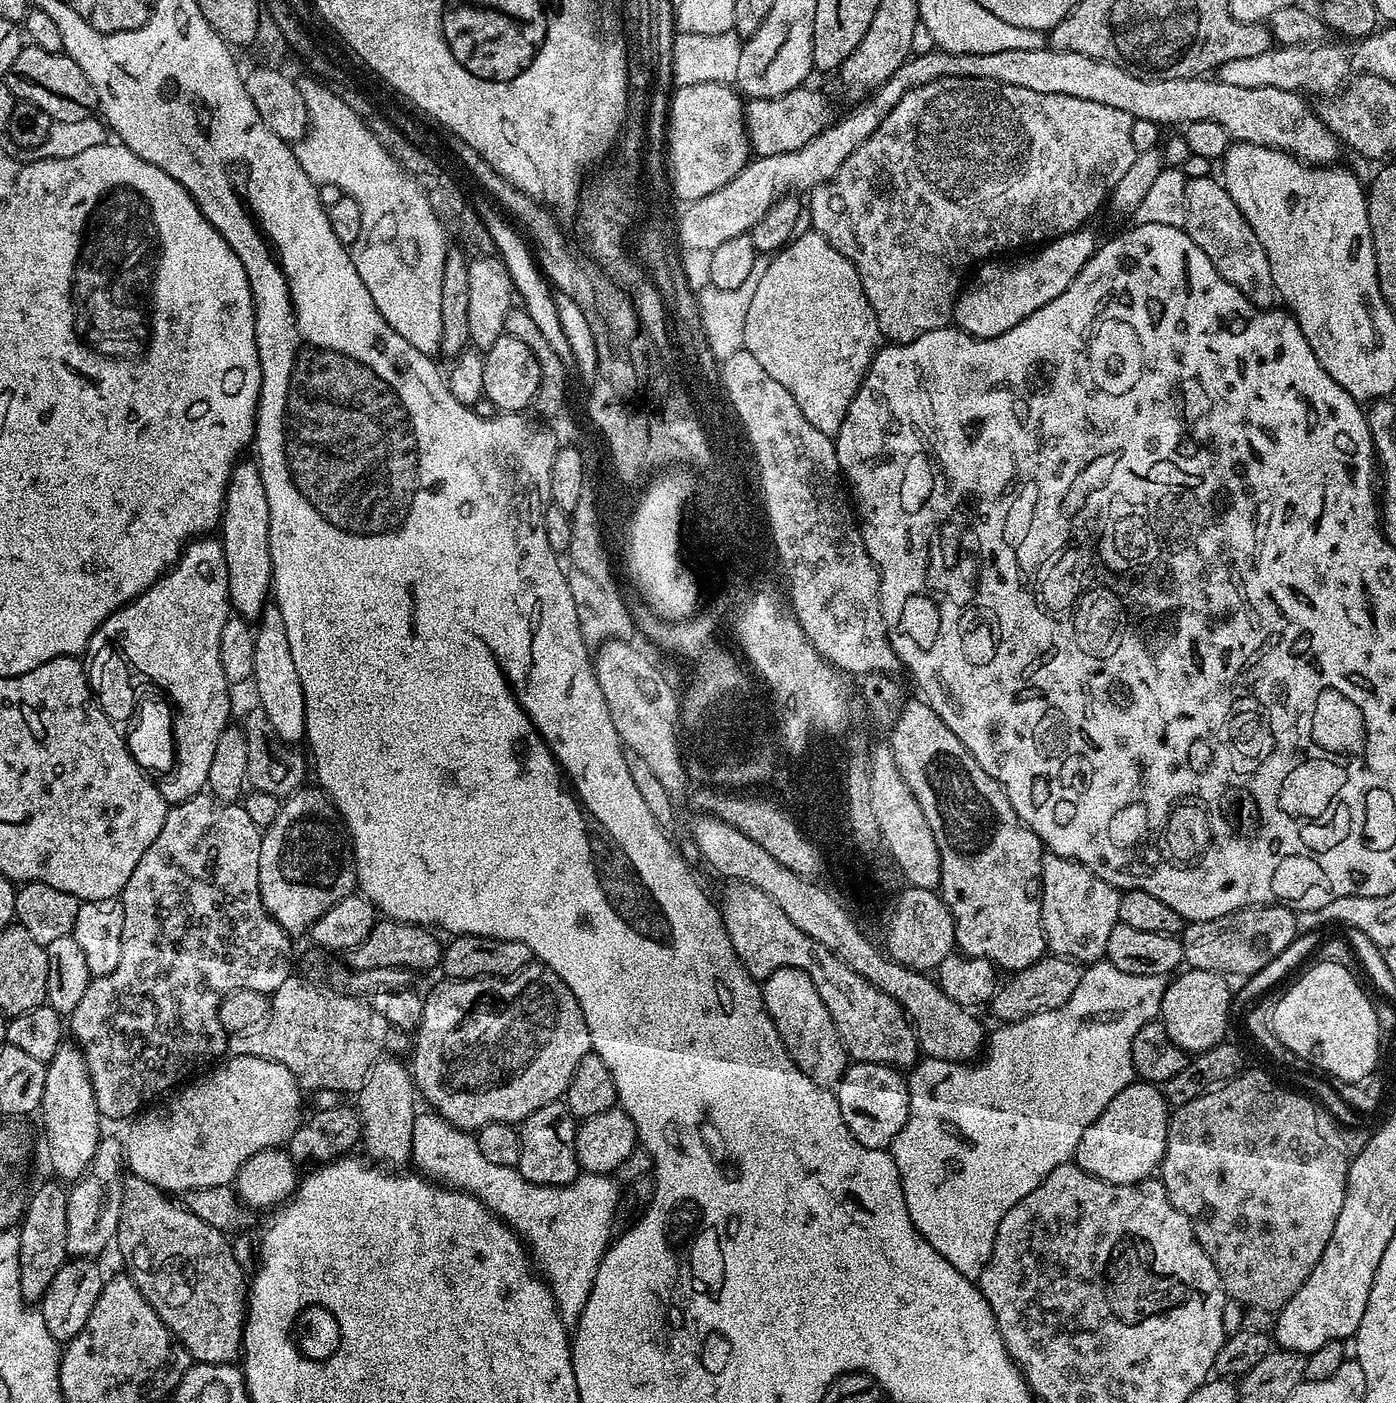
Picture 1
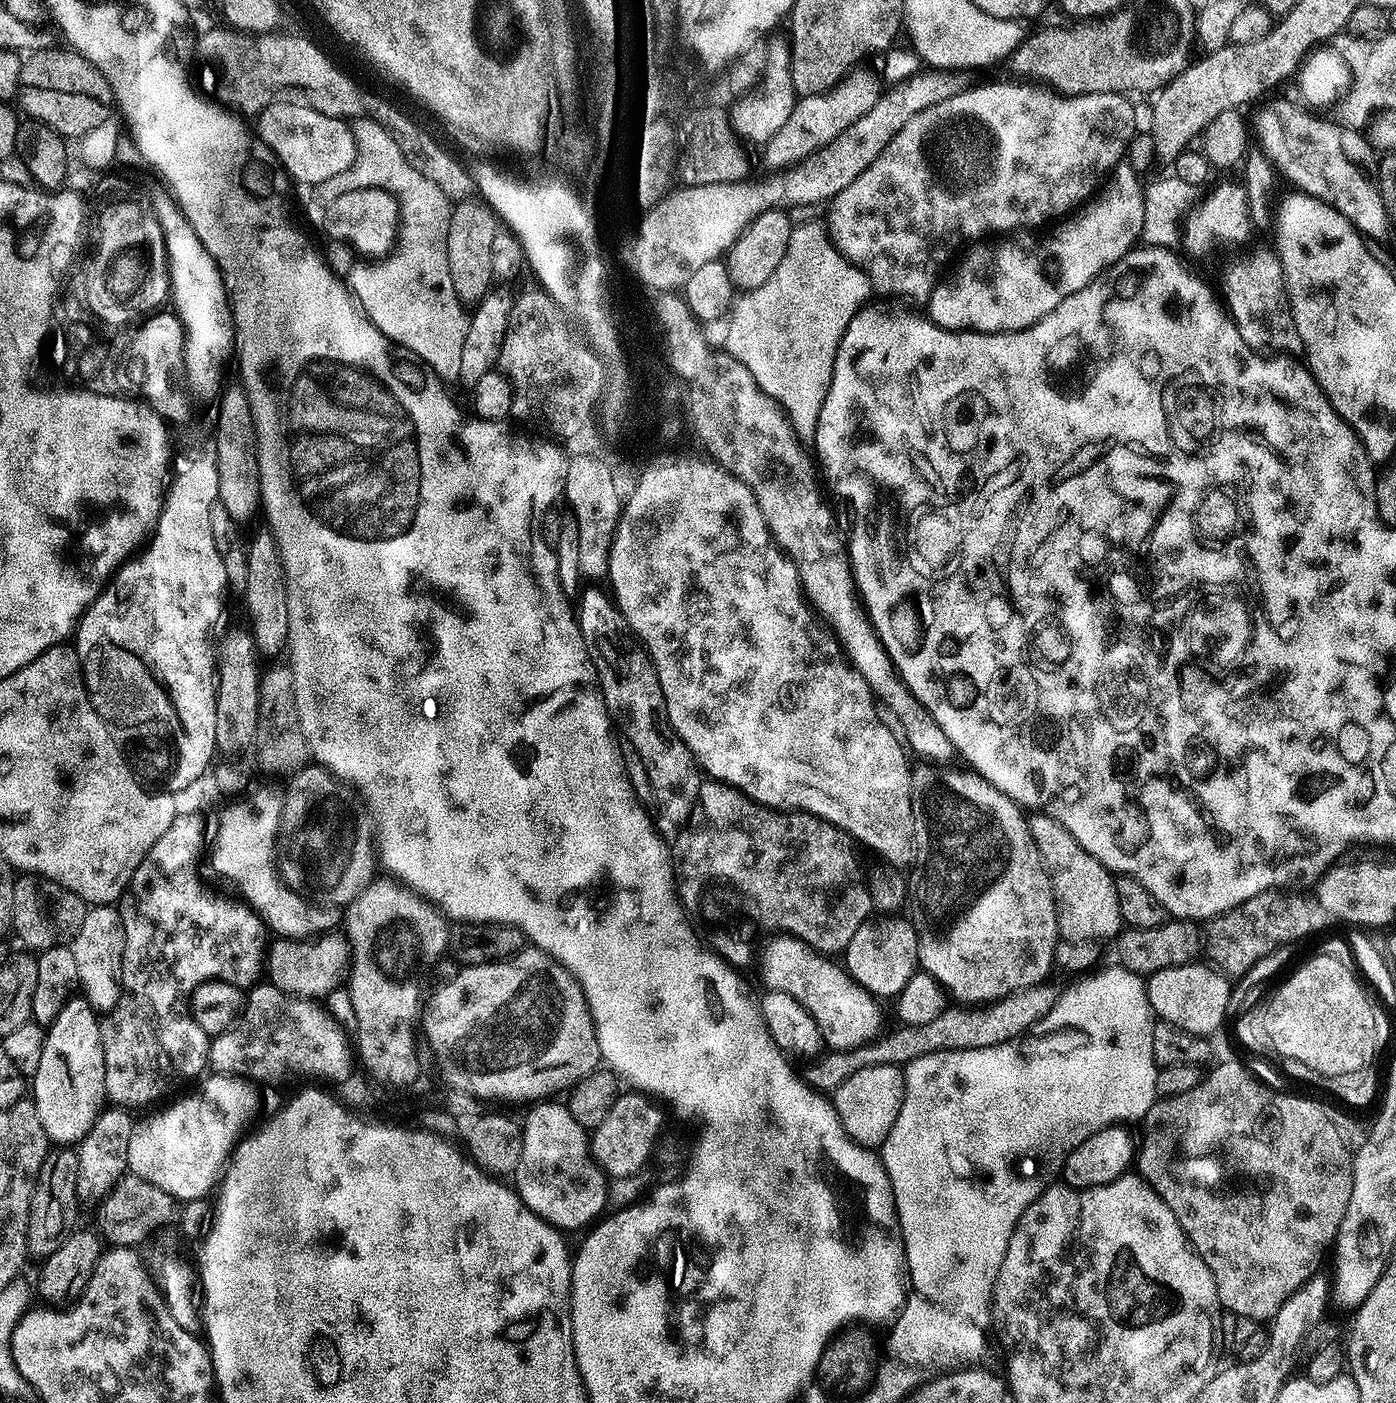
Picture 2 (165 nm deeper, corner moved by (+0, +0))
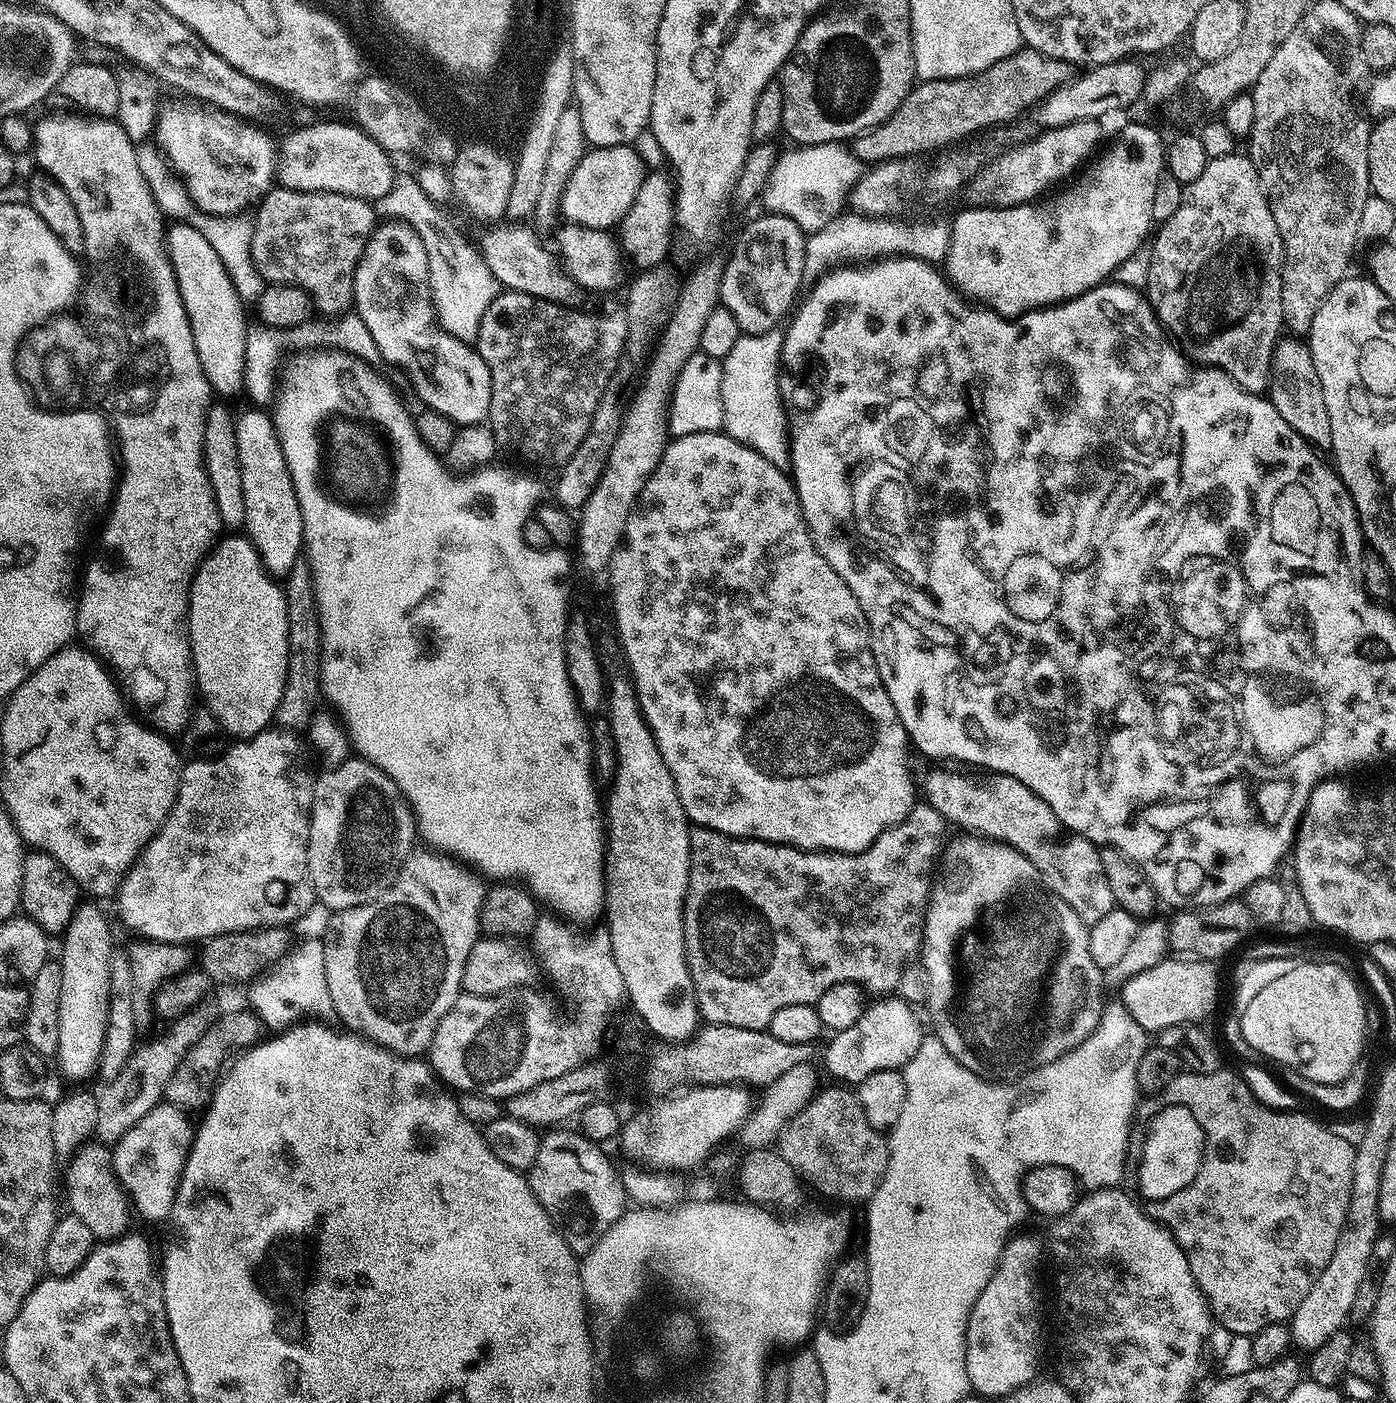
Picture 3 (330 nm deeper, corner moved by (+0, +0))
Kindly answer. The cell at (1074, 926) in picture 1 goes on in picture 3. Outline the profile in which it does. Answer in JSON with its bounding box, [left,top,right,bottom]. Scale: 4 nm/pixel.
[922,772,1114,926]

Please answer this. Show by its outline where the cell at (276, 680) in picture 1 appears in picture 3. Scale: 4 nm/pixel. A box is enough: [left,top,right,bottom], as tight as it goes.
[236,410,304,578]

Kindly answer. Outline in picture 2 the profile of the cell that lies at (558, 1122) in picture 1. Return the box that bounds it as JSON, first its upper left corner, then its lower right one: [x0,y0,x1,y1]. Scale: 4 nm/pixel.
[514,1102,610,1230]

